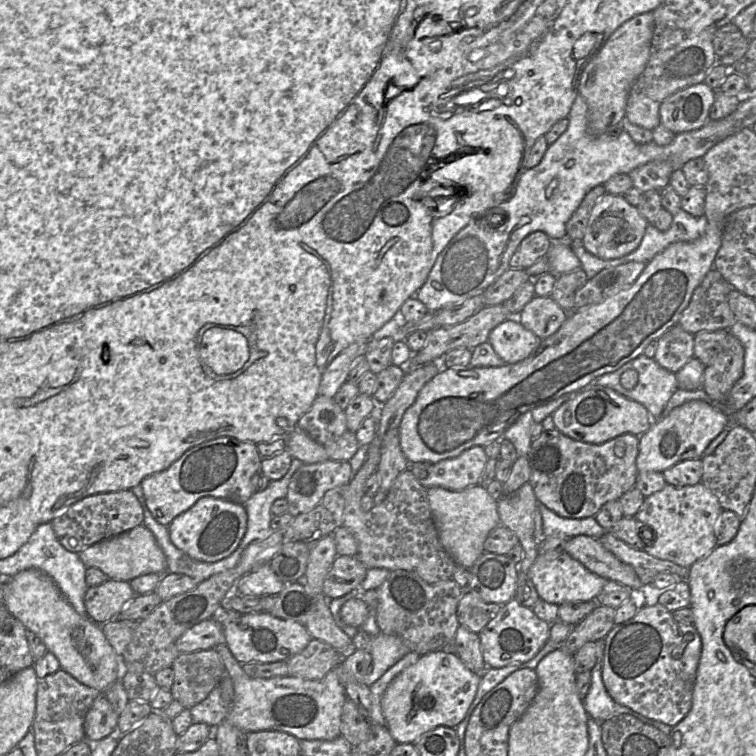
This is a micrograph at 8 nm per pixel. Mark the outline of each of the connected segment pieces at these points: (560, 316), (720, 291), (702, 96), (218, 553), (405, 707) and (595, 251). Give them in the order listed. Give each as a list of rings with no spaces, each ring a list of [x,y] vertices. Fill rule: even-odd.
[[[535,295],[519,314],[518,321],[540,339],[545,339],[561,327],[567,316],[568,312],[551,296]]]
[[[711,269],[694,290],[678,324],[693,335],[701,331],[729,330],[737,321],[728,301],[731,289],[722,275]]]
[[[704,82],[675,92],[660,105],[660,124],[675,134],[701,128],[709,120],[715,95]]]
[[[203,497],[167,526],[171,542],[194,560],[217,562],[228,557],[238,547],[247,527],[247,514],[241,504]]]
[[[436,650],[421,655],[417,663],[404,669],[390,682],[382,697],[381,707],[391,736],[397,743],[414,743],[424,733],[438,726],[456,728],[472,704],[480,680],[481,675],[467,668],[456,654]]]
[[[605,193],[594,205],[581,244],[592,255],[611,260],[623,257],[640,245],[647,220],[639,213],[638,208],[627,202],[623,195]]]

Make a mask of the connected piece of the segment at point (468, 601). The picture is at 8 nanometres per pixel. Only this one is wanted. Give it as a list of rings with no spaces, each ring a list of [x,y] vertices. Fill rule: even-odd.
[[[466,588],[457,607],[457,619],[460,625],[479,634],[495,618],[501,607],[497,603],[485,602],[476,592]]]

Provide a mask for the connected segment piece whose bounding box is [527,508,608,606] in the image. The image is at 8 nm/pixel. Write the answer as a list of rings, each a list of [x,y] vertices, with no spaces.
[[[537,508],[533,513],[533,521],[534,537],[538,543],[538,555],[527,575],[532,580],[540,599],[558,606],[568,602],[595,600],[608,580],[589,571],[565,551],[539,553],[539,542],[542,542],[545,536],[543,535],[542,515]]]

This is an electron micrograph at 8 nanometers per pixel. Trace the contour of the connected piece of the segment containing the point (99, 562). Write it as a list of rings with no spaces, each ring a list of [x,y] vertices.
[[[143,524],[126,532],[94,543],[78,553],[83,564],[100,569],[108,578],[130,581],[144,574],[167,573],[165,554],[154,534]]]

